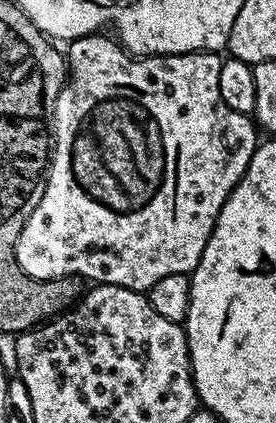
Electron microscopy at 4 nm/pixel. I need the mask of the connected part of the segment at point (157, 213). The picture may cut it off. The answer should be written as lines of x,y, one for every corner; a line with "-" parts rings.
93,34
91,36
83,36
77,40
71,41
66,48
66,79
64,81
64,89
58,94
58,102
56,108
52,112
51,123
54,125
54,147
50,152
50,163
46,173
46,183
44,185
44,193
42,194
42,202
38,202
38,206
34,210
34,214
28,216
26,226
22,226
22,234
18,234
18,242
16,243
16,257
18,258
18,266
22,266
22,270
26,274
30,274
39,280
64,280
72,278
68,276
85,276
86,279
92,280
96,284
113,284
114,286
122,286
129,288
135,292
147,293
149,288
154,286
154,282
158,282
162,278
166,278
170,274
182,274
183,272
191,274
198,266
198,262
202,258
202,250
206,250
206,242
210,238
210,234
216,225
218,214
222,210
222,206
230,198
230,194
234,190
234,186
238,186
238,182
242,178
242,174
246,174
246,166
250,166
250,158
256,152
258,143
257,125
254,123
251,115
239,112
238,110
230,110
230,106
226,106
226,102
222,102
222,94
218,91
218,70
220,69
221,57
214,52
184,52
181,56
141,56
139,58
132,55
119,40
108,34

